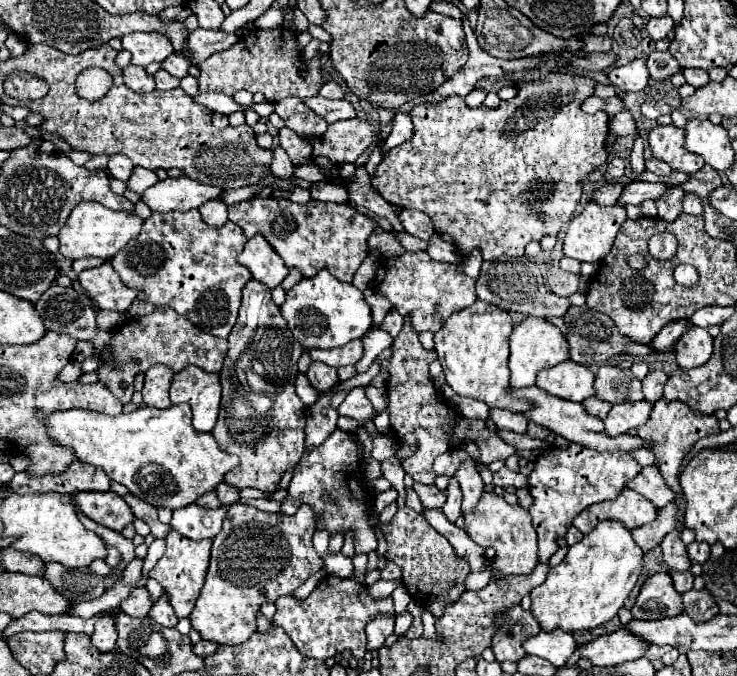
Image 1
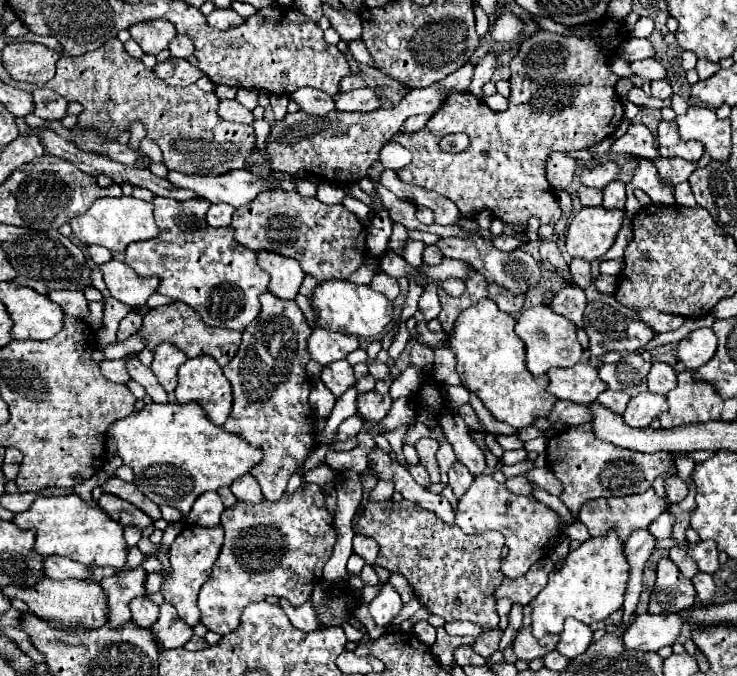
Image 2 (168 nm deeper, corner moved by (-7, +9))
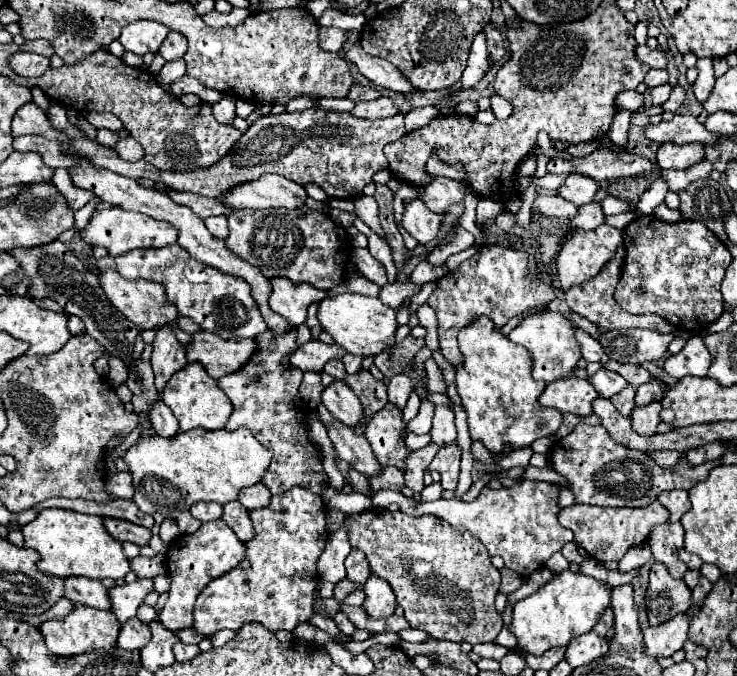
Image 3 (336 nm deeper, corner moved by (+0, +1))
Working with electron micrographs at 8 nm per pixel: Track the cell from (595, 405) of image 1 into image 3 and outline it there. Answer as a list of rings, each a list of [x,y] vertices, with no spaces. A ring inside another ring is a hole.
[[[625,388],[617,396],[613,396],[611,402],[619,410],[621,416],[629,416],[631,410],[633,410],[633,406],[635,406],[635,400],[633,398],[635,398],[635,388]]]

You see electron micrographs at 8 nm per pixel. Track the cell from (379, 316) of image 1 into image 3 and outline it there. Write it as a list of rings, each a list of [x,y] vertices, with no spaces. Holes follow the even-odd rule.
[[[405,282],[385,284],[385,286],[381,286],[381,290],[379,290],[379,298],[381,298],[387,306],[391,306],[391,308],[397,308],[409,294],[411,294],[411,286],[405,284]]]

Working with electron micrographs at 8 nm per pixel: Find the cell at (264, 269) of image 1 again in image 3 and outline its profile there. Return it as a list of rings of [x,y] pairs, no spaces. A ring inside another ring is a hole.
[[[271,278],[273,290],[269,296],[269,306],[273,312],[281,314],[293,326],[299,326],[307,318],[307,306],[311,302],[321,302],[329,292],[317,290],[309,284],[293,284],[289,278]]]

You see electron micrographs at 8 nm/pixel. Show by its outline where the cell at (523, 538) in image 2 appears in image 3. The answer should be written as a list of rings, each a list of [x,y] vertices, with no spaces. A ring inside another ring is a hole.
[[[521,480],[513,488],[491,490],[483,488],[479,496],[471,502],[463,500],[435,500],[435,502],[419,502],[417,498],[409,498],[395,490],[379,490],[373,494],[373,506],[387,508],[389,504],[397,504],[409,516],[433,514],[443,518],[453,528],[463,528],[479,538],[491,556],[501,556],[505,560],[505,568],[517,572],[521,578],[533,574],[535,570],[543,568],[545,562],[559,552],[567,542],[573,540],[573,532],[563,528],[557,520],[557,492],[559,488],[549,482],[533,482]]]

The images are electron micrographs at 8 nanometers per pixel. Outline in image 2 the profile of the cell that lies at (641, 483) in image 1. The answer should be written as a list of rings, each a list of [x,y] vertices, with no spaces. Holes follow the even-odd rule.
[[[678,476],[668,478],[668,480],[664,482],[664,490],[666,490],[666,496],[668,496],[668,500],[670,500],[672,504],[682,502],[682,500],[686,498],[686,494],[688,494],[688,486],[686,486]]]

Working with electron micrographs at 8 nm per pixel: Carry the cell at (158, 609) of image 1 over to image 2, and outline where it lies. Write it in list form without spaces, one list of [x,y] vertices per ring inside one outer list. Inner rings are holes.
[[[166,602],[160,606],[160,618],[150,628],[150,632],[152,632],[154,644],[160,650],[182,648],[194,634],[190,626],[184,626],[184,622],[180,622],[174,606],[168,606]]]

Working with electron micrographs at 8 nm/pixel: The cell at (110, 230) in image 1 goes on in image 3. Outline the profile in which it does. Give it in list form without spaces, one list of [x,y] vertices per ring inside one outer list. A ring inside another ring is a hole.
[[[109,208],[109,210],[95,210],[89,224],[83,230],[77,230],[81,240],[89,246],[103,246],[107,248],[109,256],[121,256],[135,248],[161,248],[177,242],[177,230],[167,222],[153,220],[141,212]]]

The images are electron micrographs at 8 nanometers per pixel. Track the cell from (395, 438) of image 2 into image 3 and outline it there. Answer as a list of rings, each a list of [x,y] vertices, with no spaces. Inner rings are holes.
[[[413,390],[411,396],[409,396],[409,400],[407,400],[407,406],[405,406],[405,410],[403,410],[403,422],[405,422],[405,424],[409,424],[409,422],[413,420],[413,416],[419,412],[419,404],[421,404],[419,394]]]

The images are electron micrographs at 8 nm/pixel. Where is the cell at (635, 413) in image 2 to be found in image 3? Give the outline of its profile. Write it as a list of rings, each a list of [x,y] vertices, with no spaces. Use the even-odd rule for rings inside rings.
[[[659,402],[641,406],[641,408],[635,406],[633,412],[631,412],[631,426],[633,426],[633,430],[637,434],[641,434],[641,436],[655,434],[657,432],[657,424],[661,422],[659,412],[661,412],[661,404]]]

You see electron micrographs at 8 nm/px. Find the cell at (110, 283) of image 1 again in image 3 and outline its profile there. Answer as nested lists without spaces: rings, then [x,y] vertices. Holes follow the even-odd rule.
[[[107,270],[99,276],[99,282],[105,290],[105,296],[109,298],[109,302],[133,324],[137,324],[139,328],[155,328],[167,322],[177,320],[177,308],[173,308],[173,304],[167,302],[165,298],[165,290],[161,284],[151,282],[151,280],[125,280],[121,274],[117,274],[115,270]]]

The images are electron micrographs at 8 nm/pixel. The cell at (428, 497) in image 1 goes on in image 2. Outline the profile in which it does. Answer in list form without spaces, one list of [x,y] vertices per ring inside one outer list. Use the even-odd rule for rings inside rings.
[[[406,462],[406,470],[412,474],[412,478],[414,478],[420,486],[424,486],[424,488],[428,488],[428,486],[430,486],[430,482],[428,482],[428,472],[424,470],[424,466],[420,466],[420,464],[412,466],[412,464],[408,464],[408,462]]]

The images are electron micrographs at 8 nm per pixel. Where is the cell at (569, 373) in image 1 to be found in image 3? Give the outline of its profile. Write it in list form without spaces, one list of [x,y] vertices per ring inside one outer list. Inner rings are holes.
[[[577,376],[561,378],[543,390],[539,396],[541,406],[553,406],[561,412],[571,412],[577,416],[589,416],[593,414],[593,400],[597,398],[597,392],[587,380],[581,380]]]

